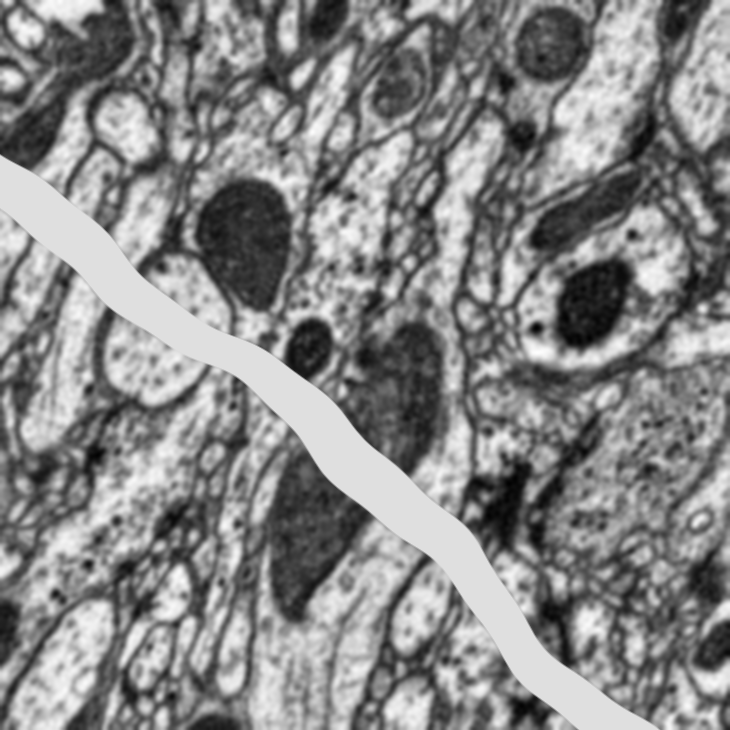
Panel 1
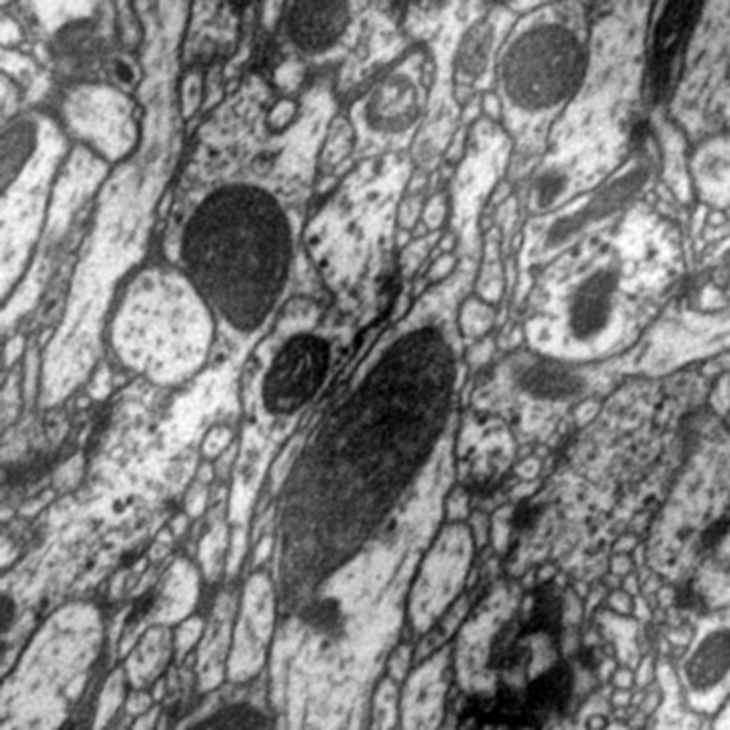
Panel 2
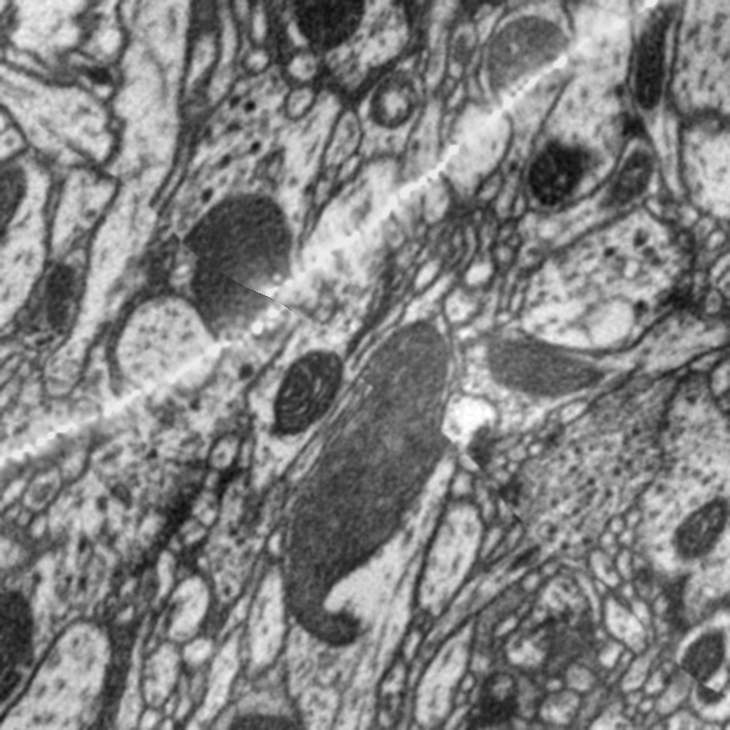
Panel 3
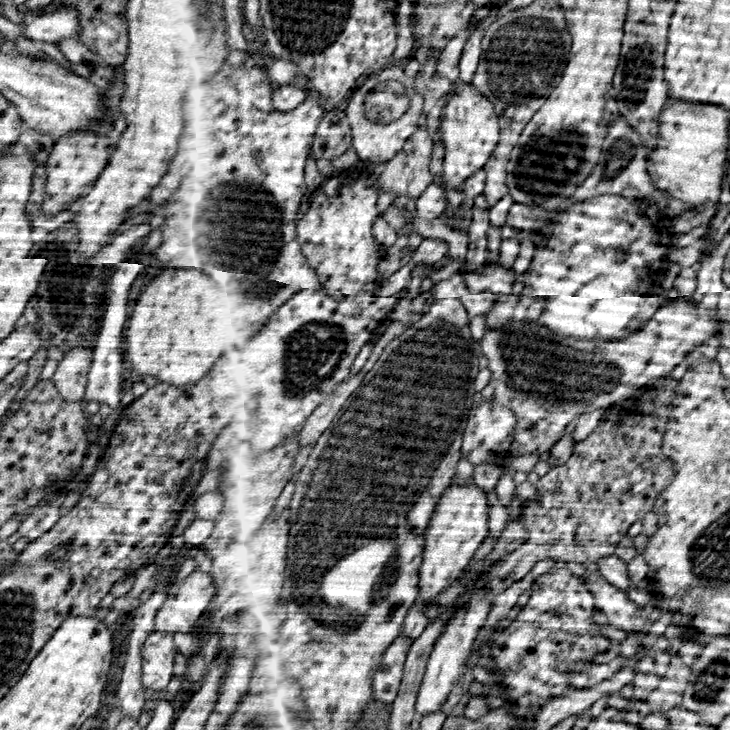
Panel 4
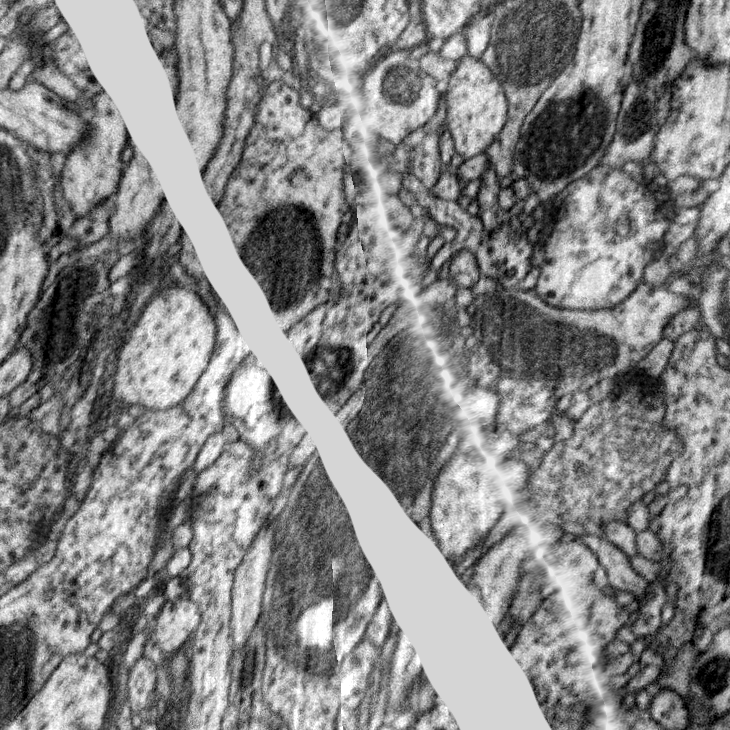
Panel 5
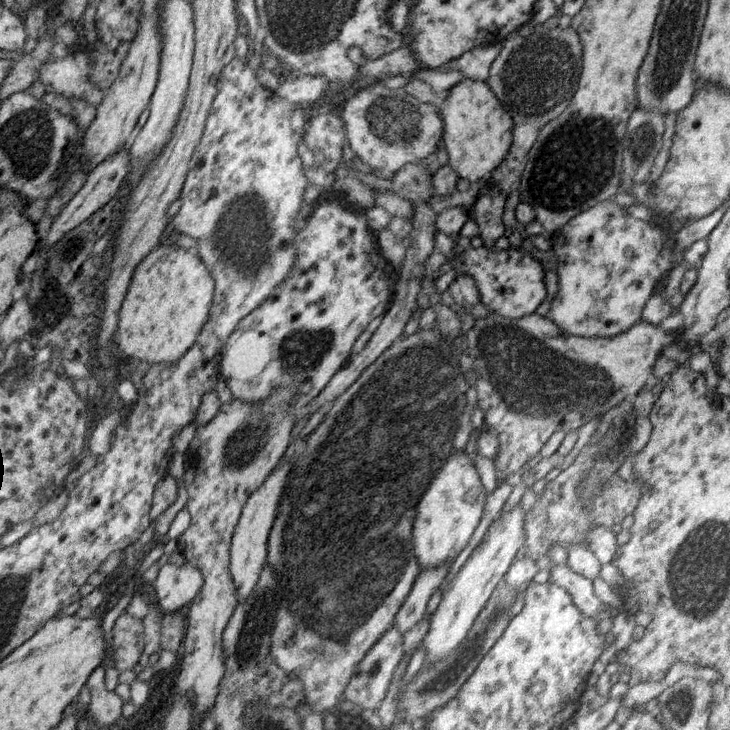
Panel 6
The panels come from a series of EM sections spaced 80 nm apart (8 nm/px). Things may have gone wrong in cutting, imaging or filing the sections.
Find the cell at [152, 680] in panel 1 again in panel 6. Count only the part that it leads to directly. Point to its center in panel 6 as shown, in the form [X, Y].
[128, 633]

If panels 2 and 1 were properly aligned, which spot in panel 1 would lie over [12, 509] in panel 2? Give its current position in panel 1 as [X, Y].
[16, 525]

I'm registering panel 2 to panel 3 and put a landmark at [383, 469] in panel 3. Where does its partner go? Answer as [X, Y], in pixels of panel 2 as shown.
[376, 463]

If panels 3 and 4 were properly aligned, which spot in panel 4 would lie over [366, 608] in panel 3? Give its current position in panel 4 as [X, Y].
[366, 597]

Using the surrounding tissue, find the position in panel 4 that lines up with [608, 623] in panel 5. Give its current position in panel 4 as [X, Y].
[595, 648]

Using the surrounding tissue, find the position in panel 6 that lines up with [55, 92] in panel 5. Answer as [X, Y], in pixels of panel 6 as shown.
[96, 55]

